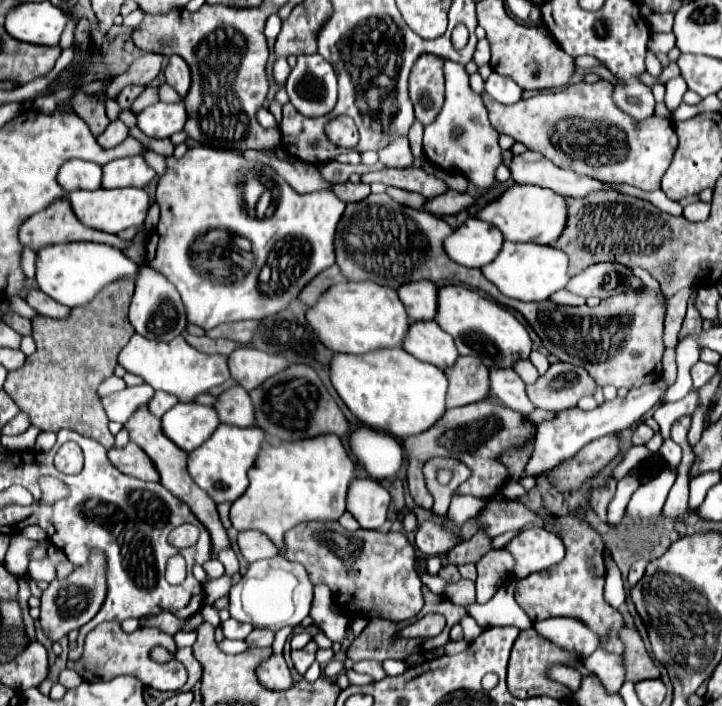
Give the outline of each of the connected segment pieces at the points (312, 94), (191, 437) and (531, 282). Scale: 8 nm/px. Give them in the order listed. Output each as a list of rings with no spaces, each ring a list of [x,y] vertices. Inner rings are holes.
[[[302,55],[286,81],[286,91],[304,117],[328,115],[338,99],[336,73],[322,55]]]
[[[178,403],[162,417],[162,431],[180,449],[194,451],[220,425],[214,407],[198,403]]]
[[[506,241],[498,257],[482,269],[484,277],[490,279],[506,297],[520,301],[544,301],[550,299],[552,293],[564,289],[570,281],[568,275],[568,257],[550,247],[536,243],[512,243]]]

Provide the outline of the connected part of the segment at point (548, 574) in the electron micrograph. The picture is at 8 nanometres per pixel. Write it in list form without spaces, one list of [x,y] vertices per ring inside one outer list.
[[[548,517],[550,525],[546,529],[558,531],[560,539],[566,545],[566,557],[556,563],[556,567],[548,567],[540,573],[532,573],[526,579],[518,583],[516,589],[516,603],[526,611],[526,615],[532,621],[550,619],[550,617],[572,617],[580,619],[582,623],[588,623],[592,631],[596,631],[600,645],[608,653],[622,655],[624,645],[620,639],[622,627],[624,627],[624,615],[610,607],[604,601],[604,543],[600,535],[578,517]]]

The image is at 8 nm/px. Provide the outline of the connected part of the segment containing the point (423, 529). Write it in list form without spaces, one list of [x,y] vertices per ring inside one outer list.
[[[424,521],[416,531],[416,543],[418,543],[418,549],[430,557],[452,549],[458,543],[458,539],[450,531],[446,531],[442,523]]]

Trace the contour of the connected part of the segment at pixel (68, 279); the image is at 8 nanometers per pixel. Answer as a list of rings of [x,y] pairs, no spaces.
[[[68,243],[68,245],[52,245],[38,251],[38,263],[36,263],[36,281],[38,287],[56,299],[62,305],[68,307],[80,307],[84,303],[90,303],[108,283],[120,281],[120,279],[136,279],[142,263],[136,263],[128,259],[120,249],[100,243]]]

